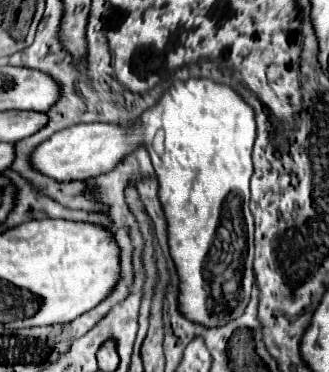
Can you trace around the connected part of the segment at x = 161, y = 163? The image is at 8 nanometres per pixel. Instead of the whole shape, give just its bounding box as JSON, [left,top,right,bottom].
[32,77,254,327]

